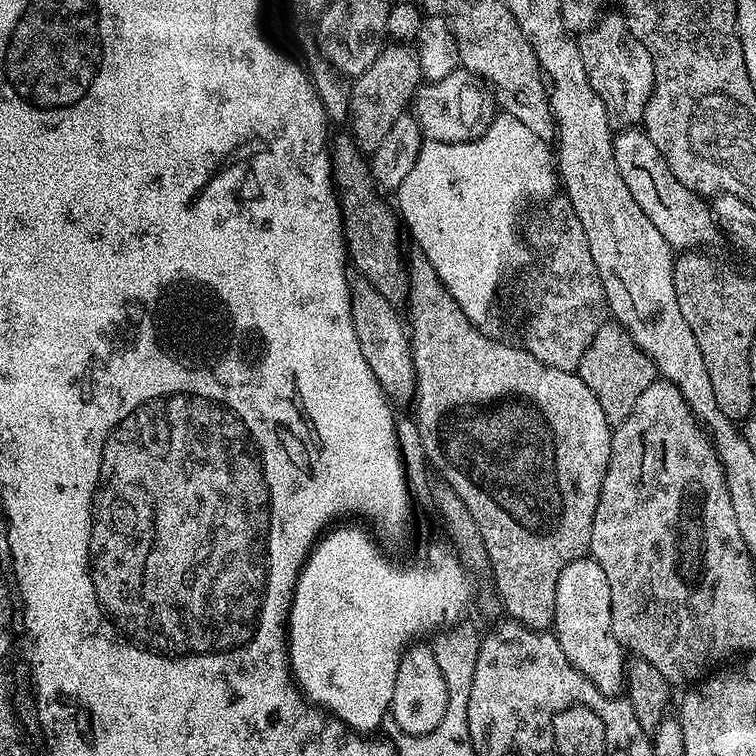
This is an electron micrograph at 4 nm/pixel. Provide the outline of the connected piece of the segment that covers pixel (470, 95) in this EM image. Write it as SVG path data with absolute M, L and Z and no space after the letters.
M458 67L446 78L429 81L417 89L413 97L412 114L416 117L421 135L425 139L457 144L481 137L498 114L498 105L484 81L473 72Z

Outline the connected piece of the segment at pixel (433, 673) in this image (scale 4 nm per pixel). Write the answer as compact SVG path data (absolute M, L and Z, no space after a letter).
M424 642L413 643L401 653L389 708L390 718L394 720L398 732L407 736L425 736L432 733L441 725L449 706L449 688L446 686L439 655L420 643Z

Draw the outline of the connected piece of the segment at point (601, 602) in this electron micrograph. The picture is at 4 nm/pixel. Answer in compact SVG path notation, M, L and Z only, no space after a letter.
M581 558L570 562L562 570L556 587L556 622L554 635L562 646L562 654L577 670L594 685L599 692L607 696L620 696L626 688L626 652L614 638L612 629L612 603L610 602L610 582L606 582L606 574L602 566L591 558Z

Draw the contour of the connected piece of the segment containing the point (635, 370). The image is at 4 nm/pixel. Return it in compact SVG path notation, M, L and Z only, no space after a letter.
M605 322L594 334L594 342L586 350L578 369L578 375L598 398L602 414L606 414L609 424L615 426L630 418L634 402L642 395L642 390L658 379L656 364L651 356L638 347L634 338L619 322Z

